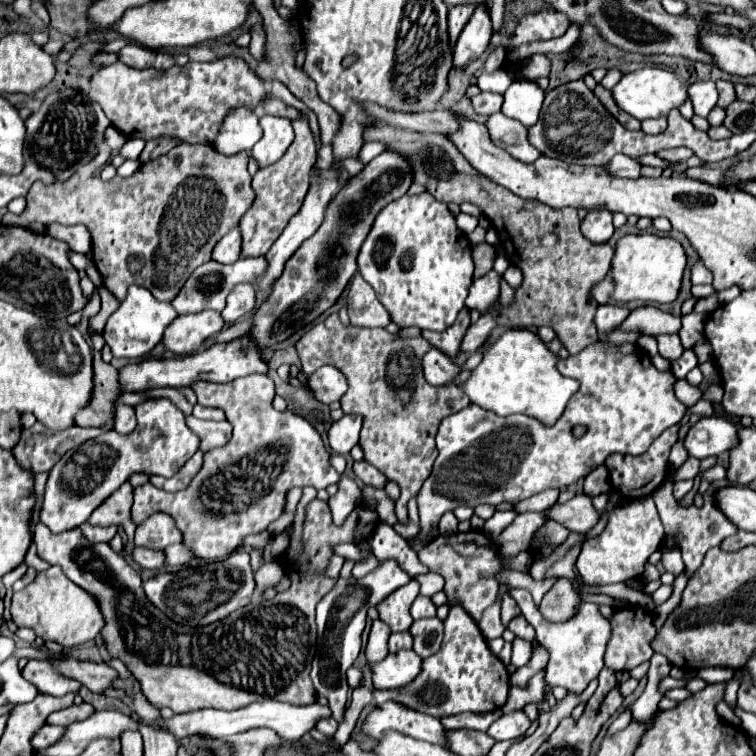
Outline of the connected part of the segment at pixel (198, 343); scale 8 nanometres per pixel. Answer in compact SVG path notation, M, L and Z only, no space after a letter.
M204 310L198 314L178 316L164 332L164 344L170 352L186 356L200 350L224 326L220 312Z

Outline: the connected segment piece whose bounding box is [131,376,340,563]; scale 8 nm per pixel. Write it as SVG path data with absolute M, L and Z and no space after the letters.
M244 376L228 384L198 382L192 384L192 390L198 396L198 404L224 410L226 420L232 424L232 438L226 446L212 448L204 454L204 464L194 476L194 480L188 484L188 488L174 494L164 490L152 490L150 482L134 488L131 515L136 525L141 524L154 512L174 516L176 528L182 532L182 544L194 554L194 558L201 563L217 562L225 560L234 550L238 550L248 534L264 532L270 522L282 516L286 506L286 494L290 488L312 486L320 490L330 484L338 484L340 474L332 468L332 454L326 452L320 434L310 422L292 412L278 412L272 408L270 402L274 396L274 382L268 376Z

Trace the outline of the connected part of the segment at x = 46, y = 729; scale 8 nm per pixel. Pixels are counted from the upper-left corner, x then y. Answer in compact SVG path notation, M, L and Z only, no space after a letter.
M44 724L44 726L32 736L32 740L30 740L30 742L32 742L32 748L36 748L36 750L48 748L48 744L54 744L62 734L64 734L64 728Z

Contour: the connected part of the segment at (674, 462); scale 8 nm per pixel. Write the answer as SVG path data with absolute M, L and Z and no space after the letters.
M676 442L676 446L674 446L672 452L670 452L670 466L672 466L672 468L680 468L686 458L688 458L688 452L686 452L684 444L682 444L682 442Z

